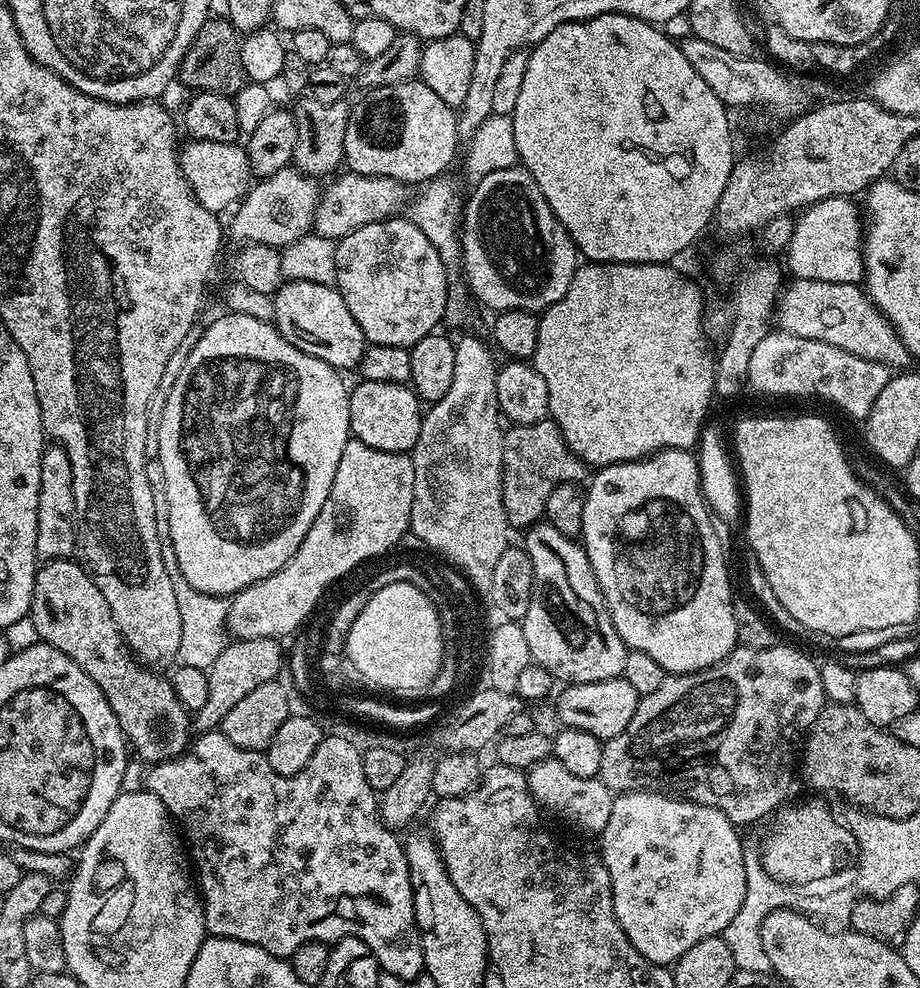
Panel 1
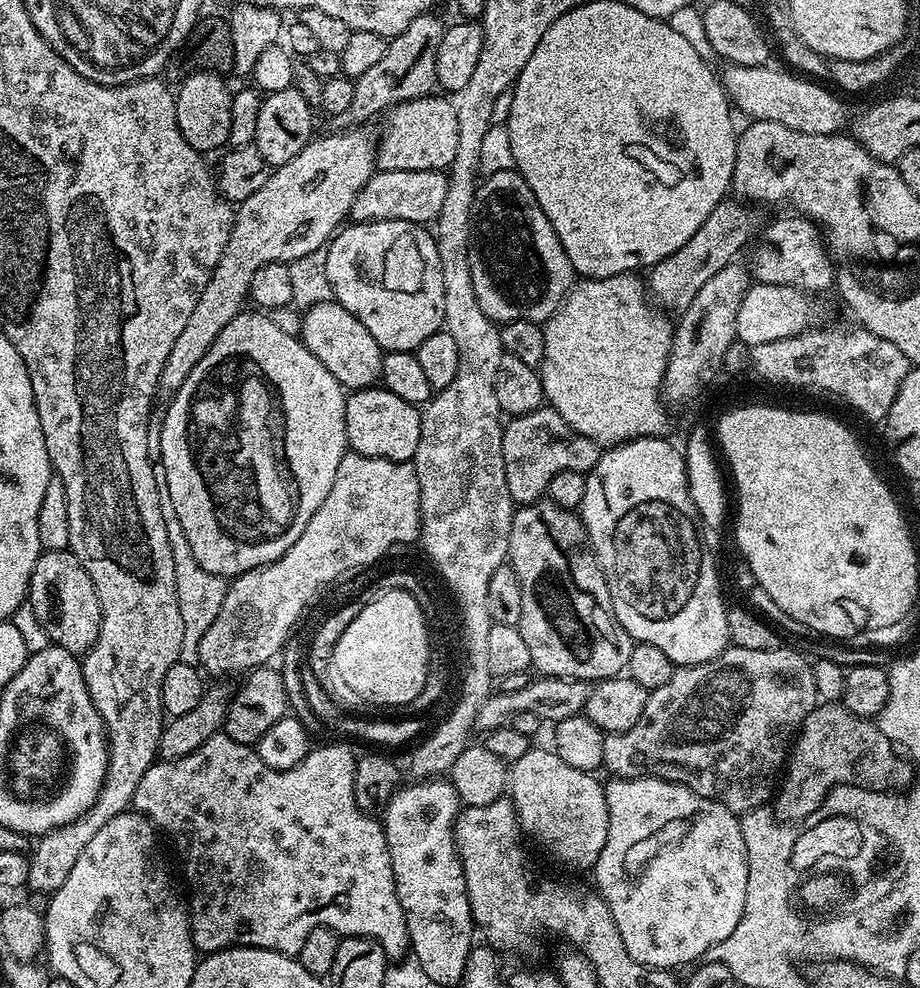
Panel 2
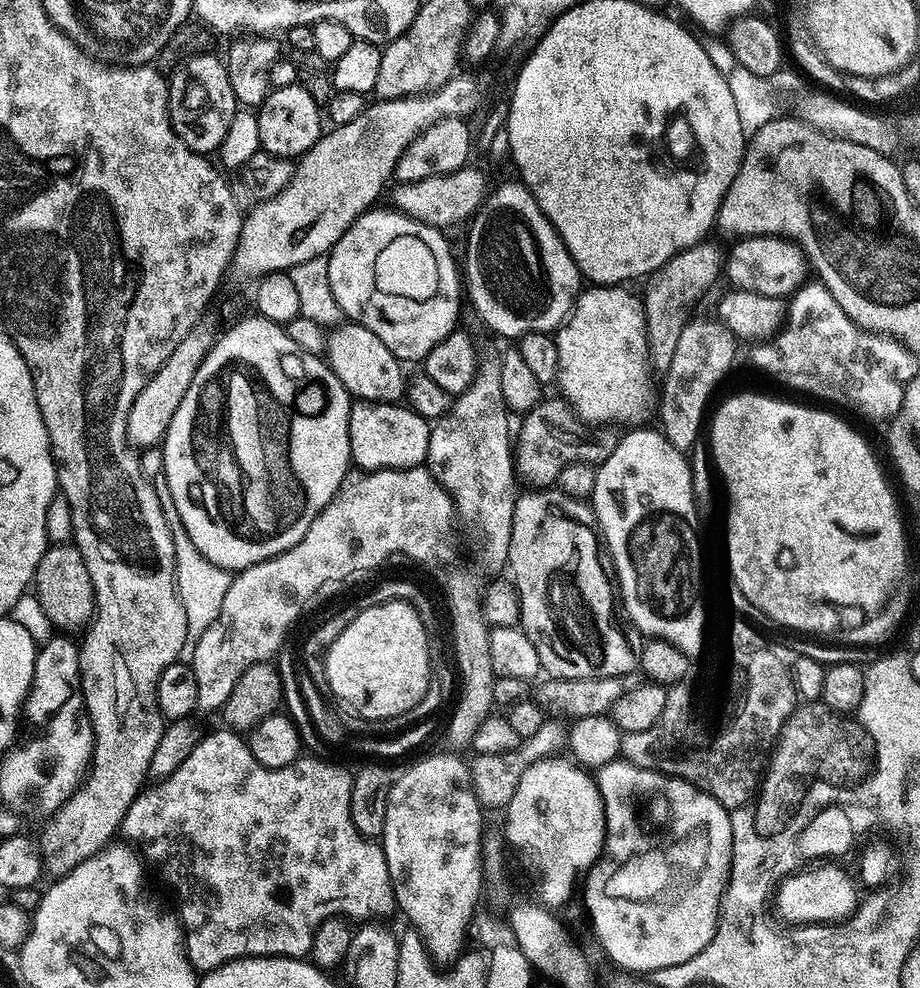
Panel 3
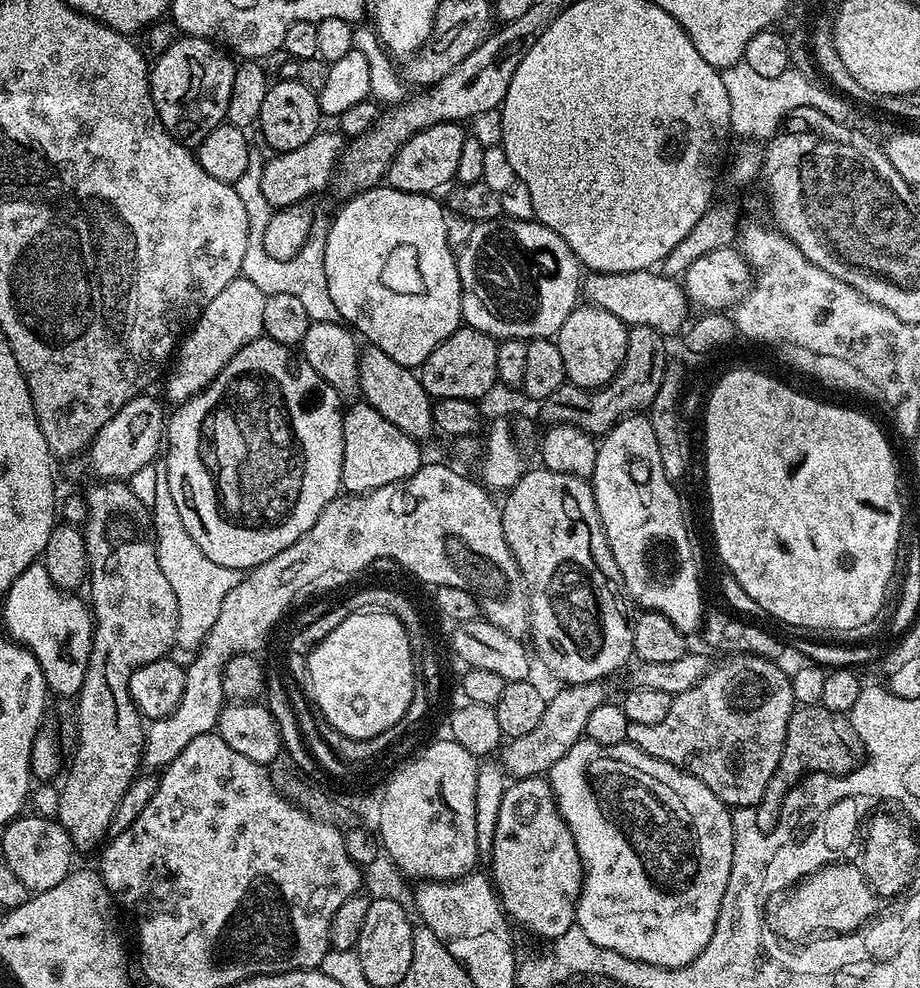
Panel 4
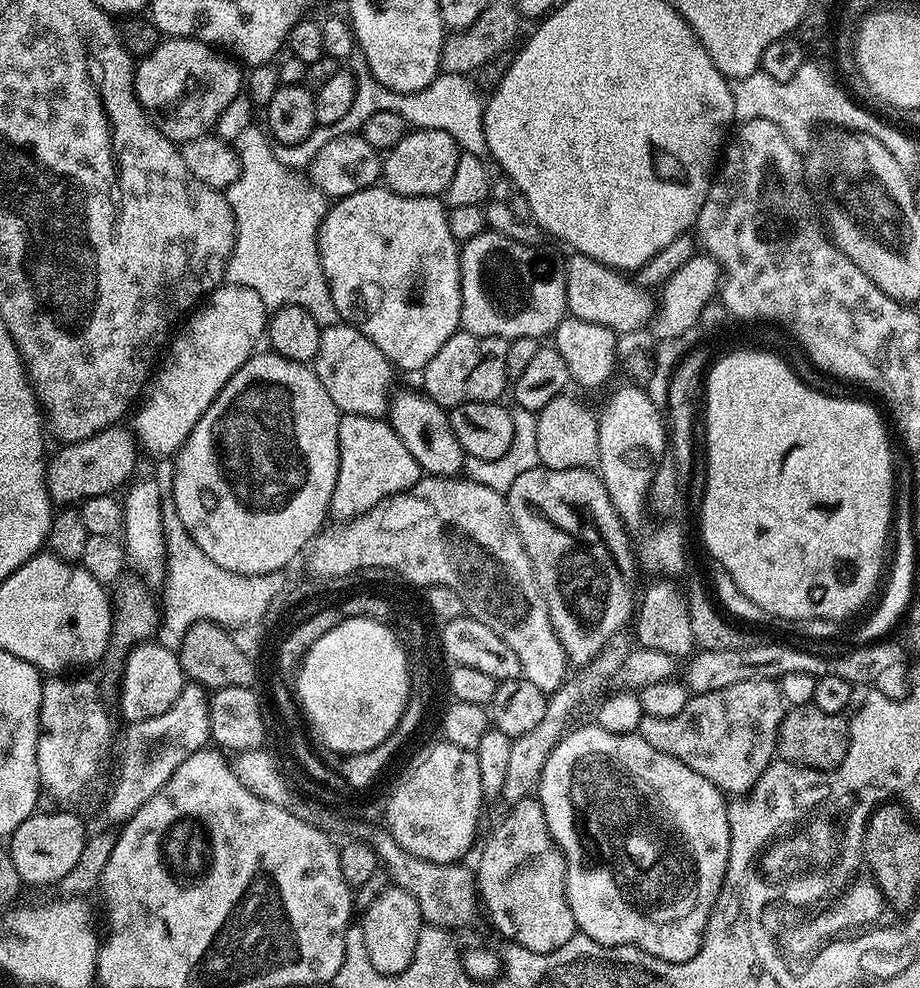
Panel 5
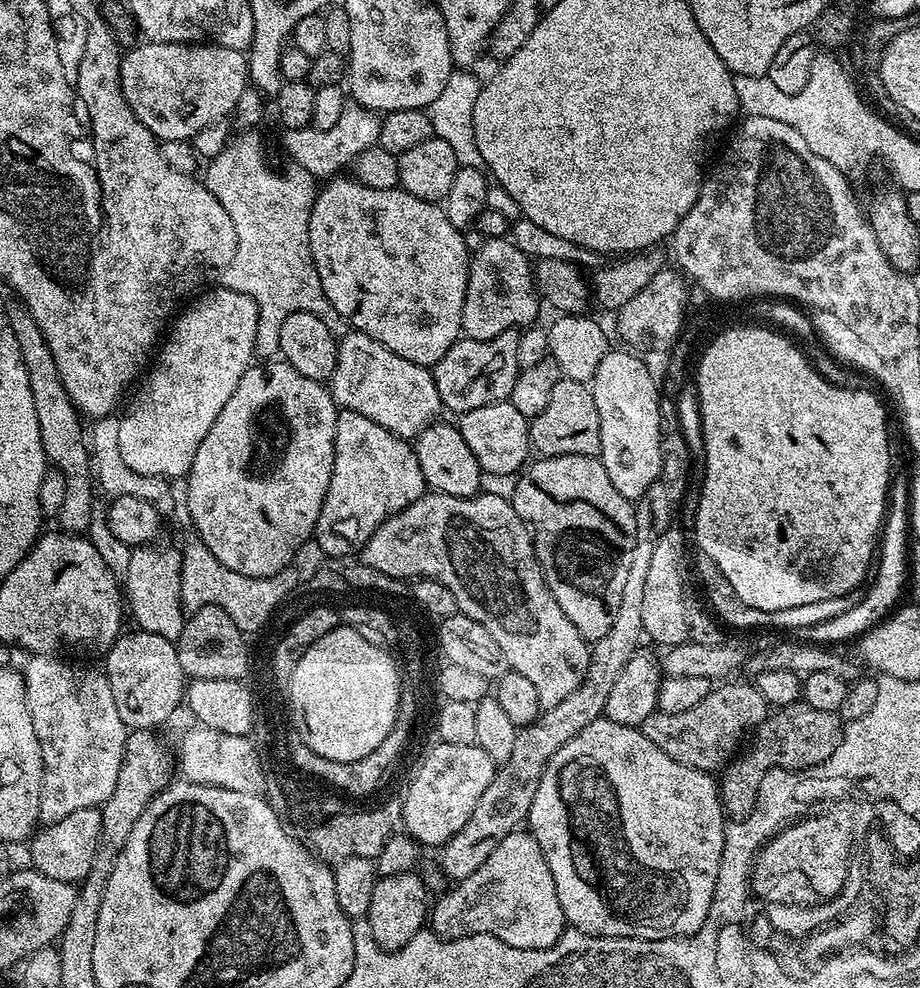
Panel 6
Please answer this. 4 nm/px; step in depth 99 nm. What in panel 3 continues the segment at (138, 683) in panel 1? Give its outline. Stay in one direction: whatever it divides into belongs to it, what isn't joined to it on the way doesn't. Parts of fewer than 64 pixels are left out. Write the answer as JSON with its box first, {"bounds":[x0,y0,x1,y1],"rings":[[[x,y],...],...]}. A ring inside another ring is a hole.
{"bounds":[34,543,96,629],"rings":[[[75,543],[52,544],[42,554],[42,558],[36,567],[36,579],[34,581],[34,592],[36,588],[36,600],[44,611],[44,616],[52,624],[57,624],[57,629],[76,628],[87,625],[91,621],[96,610],[96,592],[90,582],[90,570],[86,570],[86,562],[82,554],[77,550]]]}

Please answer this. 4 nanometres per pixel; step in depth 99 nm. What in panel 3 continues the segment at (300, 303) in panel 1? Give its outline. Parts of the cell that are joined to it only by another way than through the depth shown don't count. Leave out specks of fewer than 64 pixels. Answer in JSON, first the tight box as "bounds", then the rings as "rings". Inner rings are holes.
{"bounds":[326,322,406,404],"rings":[[[345,322],[326,340],[326,363],[346,386],[348,395],[357,401],[371,400],[377,404],[394,404],[406,396],[406,375],[401,361],[366,326]]]}

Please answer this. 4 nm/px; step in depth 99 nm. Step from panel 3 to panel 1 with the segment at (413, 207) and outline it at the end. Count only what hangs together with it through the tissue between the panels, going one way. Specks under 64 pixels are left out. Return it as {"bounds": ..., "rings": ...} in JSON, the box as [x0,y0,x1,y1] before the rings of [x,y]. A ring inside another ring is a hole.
{"bounds":[312,170,409,242],"rings":[[[351,170],[345,173],[345,176],[337,175],[335,177],[337,180],[329,188],[323,189],[312,223],[315,235],[325,236],[339,242],[343,236],[362,226],[370,226],[379,220],[395,217],[399,213],[396,211],[400,207],[401,211],[409,203],[409,185],[400,180],[381,176],[363,176]]]}

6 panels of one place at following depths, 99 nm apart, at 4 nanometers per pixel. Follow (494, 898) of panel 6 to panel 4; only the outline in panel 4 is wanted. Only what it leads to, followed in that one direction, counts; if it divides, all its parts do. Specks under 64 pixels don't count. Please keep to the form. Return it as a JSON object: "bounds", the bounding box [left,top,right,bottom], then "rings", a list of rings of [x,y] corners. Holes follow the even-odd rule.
{"bounds":[490,775,584,942],"rings":[[[543,775],[517,779],[515,782],[509,783],[506,794],[502,798],[502,810],[498,810],[498,830],[494,831],[494,846],[490,867],[492,867],[490,879],[495,887],[496,895],[499,896],[500,904],[504,907],[504,915],[508,917],[513,925],[521,924],[526,931],[541,936],[542,939],[548,940],[547,942],[555,942],[562,934],[566,934],[566,930],[573,928],[576,923],[576,898],[580,894],[580,887],[584,884],[584,863],[580,861],[580,855],[576,849],[574,838],[568,829],[568,824],[560,816],[556,796]]]}

